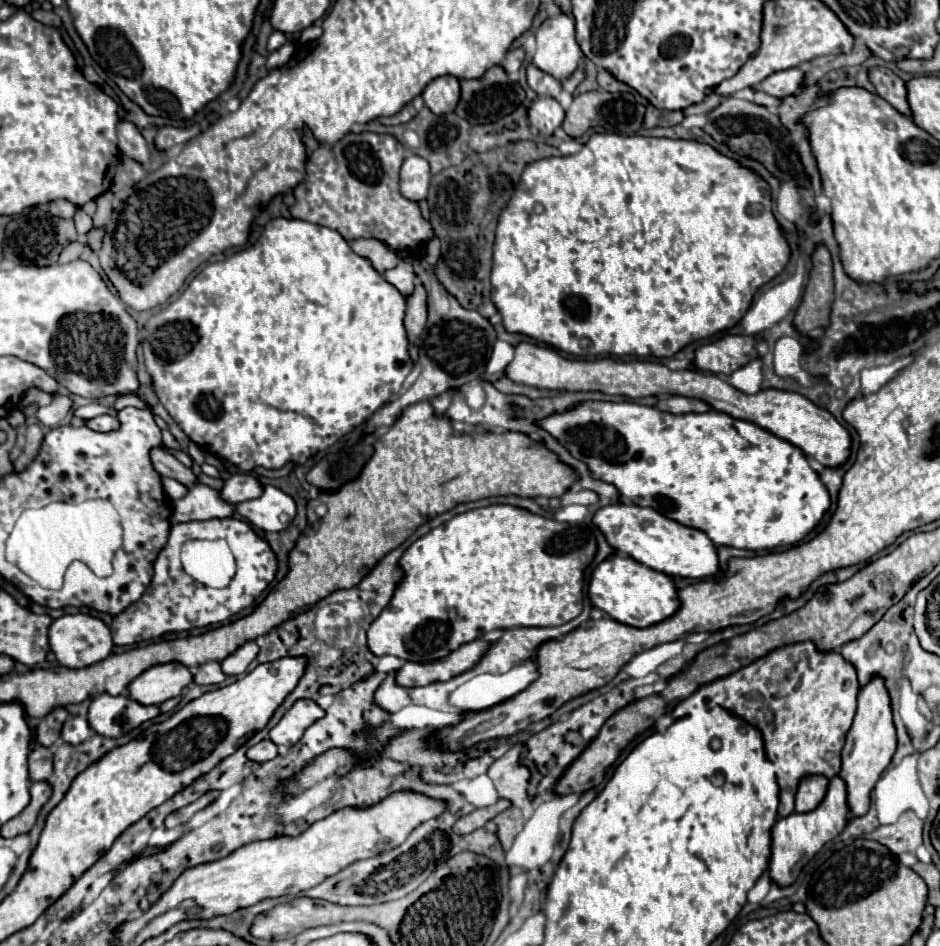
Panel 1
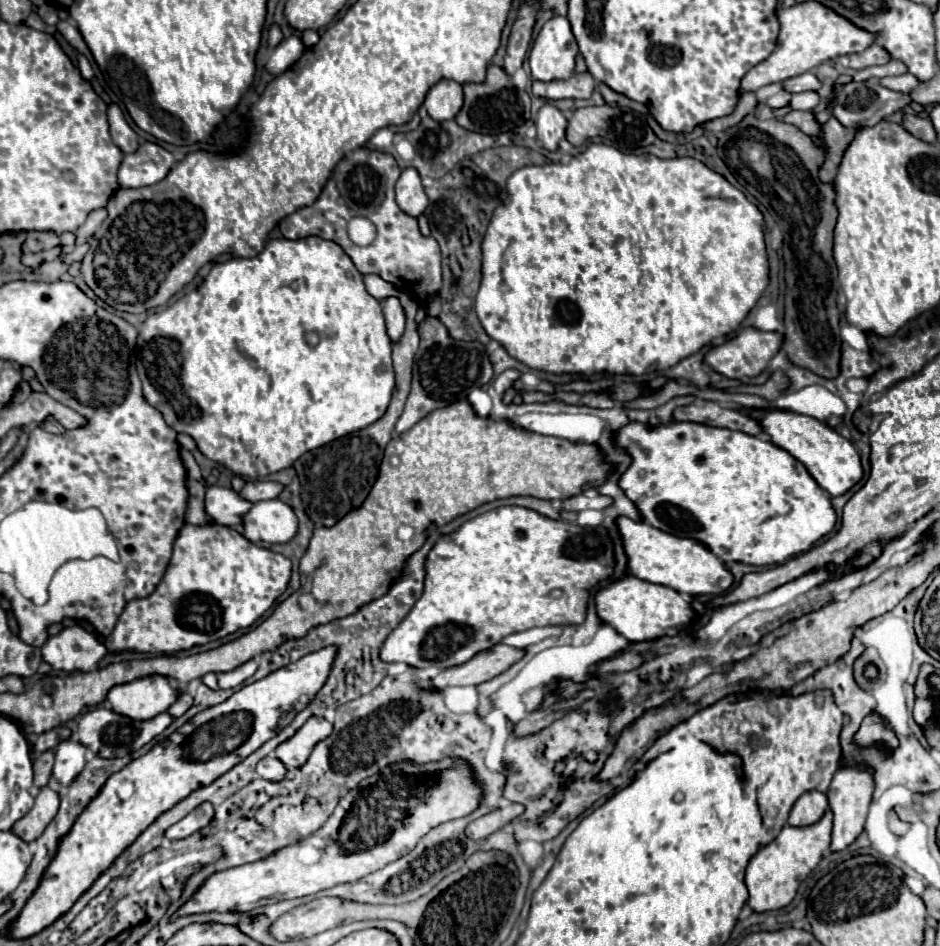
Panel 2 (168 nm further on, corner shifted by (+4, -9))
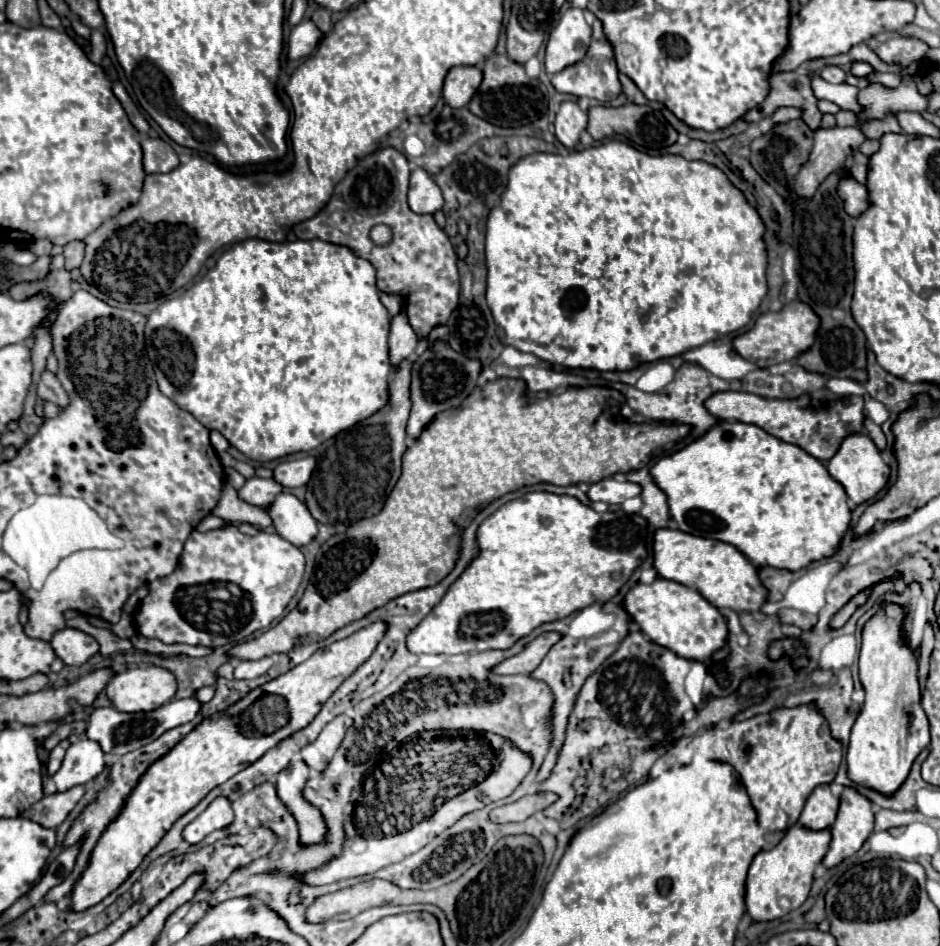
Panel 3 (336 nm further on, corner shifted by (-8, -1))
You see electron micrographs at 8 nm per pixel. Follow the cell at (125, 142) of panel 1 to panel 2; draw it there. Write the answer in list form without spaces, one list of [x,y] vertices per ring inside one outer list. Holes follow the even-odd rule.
[[[118,106],[108,108],[108,124],[110,124],[110,136],[112,136],[114,144],[124,154],[132,154],[132,152],[138,150],[138,136],[128,126],[128,122],[124,120],[124,114],[122,114],[122,110]]]

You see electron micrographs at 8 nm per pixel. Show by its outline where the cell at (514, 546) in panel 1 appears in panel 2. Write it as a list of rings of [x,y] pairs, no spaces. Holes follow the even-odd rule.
[[[502,506],[464,522],[452,534],[442,536],[426,558],[426,576],[422,596],[408,616],[400,622],[380,648],[380,660],[404,662],[414,668],[450,668],[468,662],[474,654],[502,642],[504,636],[536,626],[582,624],[590,590],[612,574],[614,550],[604,528],[570,526],[562,520],[550,520],[534,510],[520,506]],[[560,588],[560,598],[550,598],[550,590]]]

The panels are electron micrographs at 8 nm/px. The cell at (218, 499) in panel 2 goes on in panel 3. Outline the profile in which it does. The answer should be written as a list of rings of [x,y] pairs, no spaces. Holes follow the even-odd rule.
[[[254,476],[254,478],[246,480],[246,484],[242,486],[240,498],[246,500],[248,504],[254,504],[254,506],[264,508],[264,506],[270,504],[270,502],[276,498],[276,494],[280,494],[282,490],[284,490],[284,486],[280,486],[274,478],[264,480],[264,478]]]

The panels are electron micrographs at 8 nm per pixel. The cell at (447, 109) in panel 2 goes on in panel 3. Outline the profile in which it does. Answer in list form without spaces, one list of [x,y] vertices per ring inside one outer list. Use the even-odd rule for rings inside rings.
[[[456,66],[444,80],[444,100],[452,108],[468,106],[472,94],[482,82],[482,70],[478,66]]]

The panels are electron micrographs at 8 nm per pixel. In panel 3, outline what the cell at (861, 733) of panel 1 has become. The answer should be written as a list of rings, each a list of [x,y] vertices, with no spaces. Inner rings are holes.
[[[844,788],[840,796],[840,810],[836,822],[830,828],[830,848],[822,860],[826,868],[838,866],[842,860],[856,854],[864,840],[872,834],[874,814],[868,798],[858,794],[854,788]]]

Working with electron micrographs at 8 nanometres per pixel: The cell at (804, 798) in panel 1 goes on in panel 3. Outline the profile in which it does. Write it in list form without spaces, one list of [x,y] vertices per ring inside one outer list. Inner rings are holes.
[[[818,786],[810,794],[798,824],[808,830],[828,830],[836,820],[836,812],[838,798],[830,792],[830,786]]]

